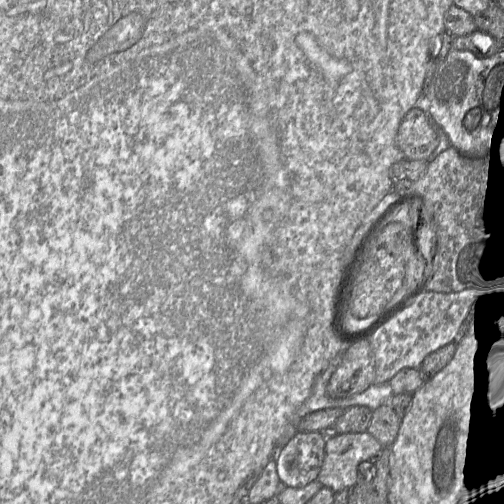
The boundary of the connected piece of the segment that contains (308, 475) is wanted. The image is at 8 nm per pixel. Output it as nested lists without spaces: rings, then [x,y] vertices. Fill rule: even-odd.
[[[298,431],[275,455],[279,480],[287,487],[303,487],[316,480],[325,457],[327,435]]]

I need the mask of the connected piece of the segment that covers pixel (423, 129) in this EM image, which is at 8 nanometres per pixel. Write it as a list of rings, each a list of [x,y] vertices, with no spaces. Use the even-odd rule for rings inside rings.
[[[418,105],[403,117],[396,137],[398,148],[406,159],[428,161],[439,143],[439,137],[428,113]]]

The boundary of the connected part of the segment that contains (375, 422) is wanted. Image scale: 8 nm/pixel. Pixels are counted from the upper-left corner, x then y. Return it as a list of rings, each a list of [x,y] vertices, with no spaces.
[[[383,404],[373,410],[372,419],[367,431],[374,436],[383,447],[390,447],[397,437],[402,418],[402,409],[394,409]]]

